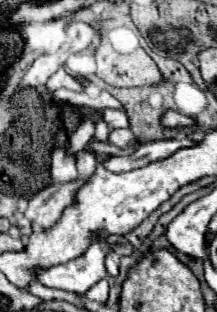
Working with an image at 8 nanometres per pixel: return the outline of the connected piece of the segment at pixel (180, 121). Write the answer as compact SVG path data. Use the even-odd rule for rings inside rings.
M166 110L160 118L162 126L164 128L184 128L184 126L194 126L196 120L186 116L186 114L180 114L178 110Z

